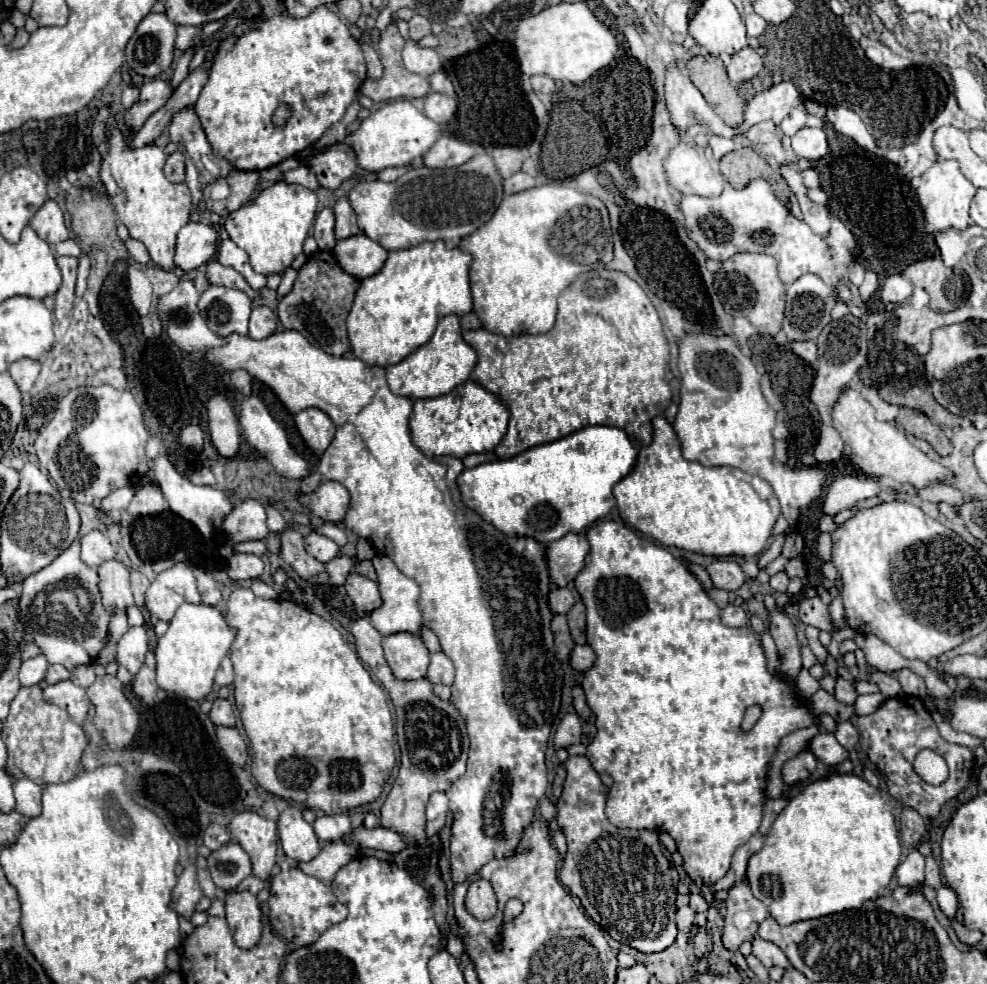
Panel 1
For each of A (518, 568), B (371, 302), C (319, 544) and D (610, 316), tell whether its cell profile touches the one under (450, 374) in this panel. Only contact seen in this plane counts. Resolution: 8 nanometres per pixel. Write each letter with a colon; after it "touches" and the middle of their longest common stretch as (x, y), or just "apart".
A: touches (391, 389)
B: touches (426, 342)
C: apart
D: touches (473, 348)

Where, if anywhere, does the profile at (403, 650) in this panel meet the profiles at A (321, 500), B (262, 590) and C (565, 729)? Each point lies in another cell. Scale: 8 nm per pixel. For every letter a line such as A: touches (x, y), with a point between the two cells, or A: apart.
A: apart
B: apart
C: apart

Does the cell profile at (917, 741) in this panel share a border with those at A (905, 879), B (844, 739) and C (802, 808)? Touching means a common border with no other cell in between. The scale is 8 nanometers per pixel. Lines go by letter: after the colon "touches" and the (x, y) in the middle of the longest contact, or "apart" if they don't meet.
A: apart
B: touches (857, 732)
C: touches (896, 800)

